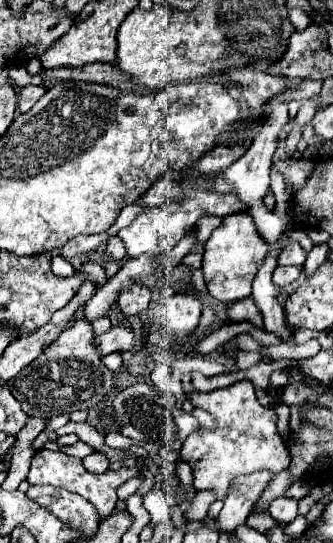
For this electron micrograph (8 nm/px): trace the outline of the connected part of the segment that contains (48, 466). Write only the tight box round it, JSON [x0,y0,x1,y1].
[27,450,143,520]

